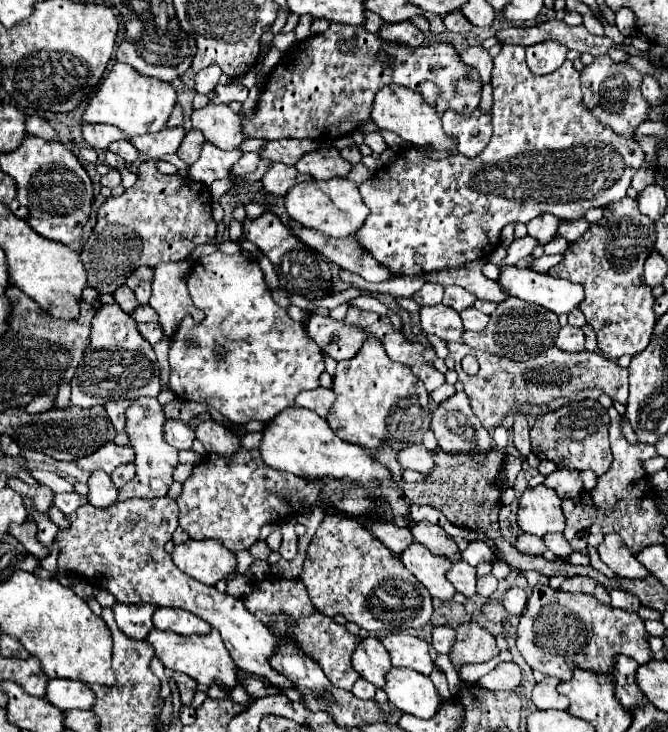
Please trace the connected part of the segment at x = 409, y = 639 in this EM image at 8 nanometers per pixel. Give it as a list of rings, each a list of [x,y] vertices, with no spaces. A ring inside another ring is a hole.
[[[385,635],[381,637],[381,643],[389,651],[391,663],[395,667],[411,667],[423,675],[431,675],[433,661],[429,657],[429,645],[413,635]]]

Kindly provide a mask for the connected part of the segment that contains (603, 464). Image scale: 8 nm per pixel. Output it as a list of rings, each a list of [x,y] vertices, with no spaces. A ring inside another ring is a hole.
[[[583,399],[577,403],[569,403],[557,411],[543,413],[535,419],[531,427],[531,451],[539,459],[553,461],[557,467],[567,469],[591,469],[595,475],[603,475],[609,471],[613,461],[609,449],[609,415],[607,409],[599,405],[595,399]]]

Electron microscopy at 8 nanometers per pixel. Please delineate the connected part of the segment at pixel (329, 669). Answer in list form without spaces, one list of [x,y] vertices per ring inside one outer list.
[[[315,611],[313,615],[301,617],[301,621],[297,621],[297,625],[293,627],[293,635],[297,637],[297,641],[301,643],[301,649],[313,657],[317,663],[321,661],[321,669],[325,671],[327,679],[341,687],[351,691],[353,683],[359,679],[359,675],[353,671],[351,667],[351,653],[359,643],[359,637],[353,637],[347,633],[347,629],[343,625],[337,625],[333,619],[329,619],[327,615],[323,615],[321,611]]]

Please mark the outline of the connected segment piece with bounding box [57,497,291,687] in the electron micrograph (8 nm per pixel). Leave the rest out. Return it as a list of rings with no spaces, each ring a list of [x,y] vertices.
[[[171,497],[129,499],[113,505],[113,509],[97,509],[89,503],[81,505],[69,515],[71,525],[57,531],[57,571],[73,573],[87,579],[95,587],[107,589],[117,603],[143,601],[157,607],[185,609],[205,619],[221,633],[221,639],[239,669],[265,677],[273,685],[291,687],[291,683],[269,665],[269,657],[277,649],[277,641],[269,629],[253,617],[239,599],[219,593],[215,587],[201,585],[201,581],[181,573],[177,565],[173,565],[171,555],[163,549],[163,545],[171,539],[175,527],[179,525],[177,515],[177,501]]]

